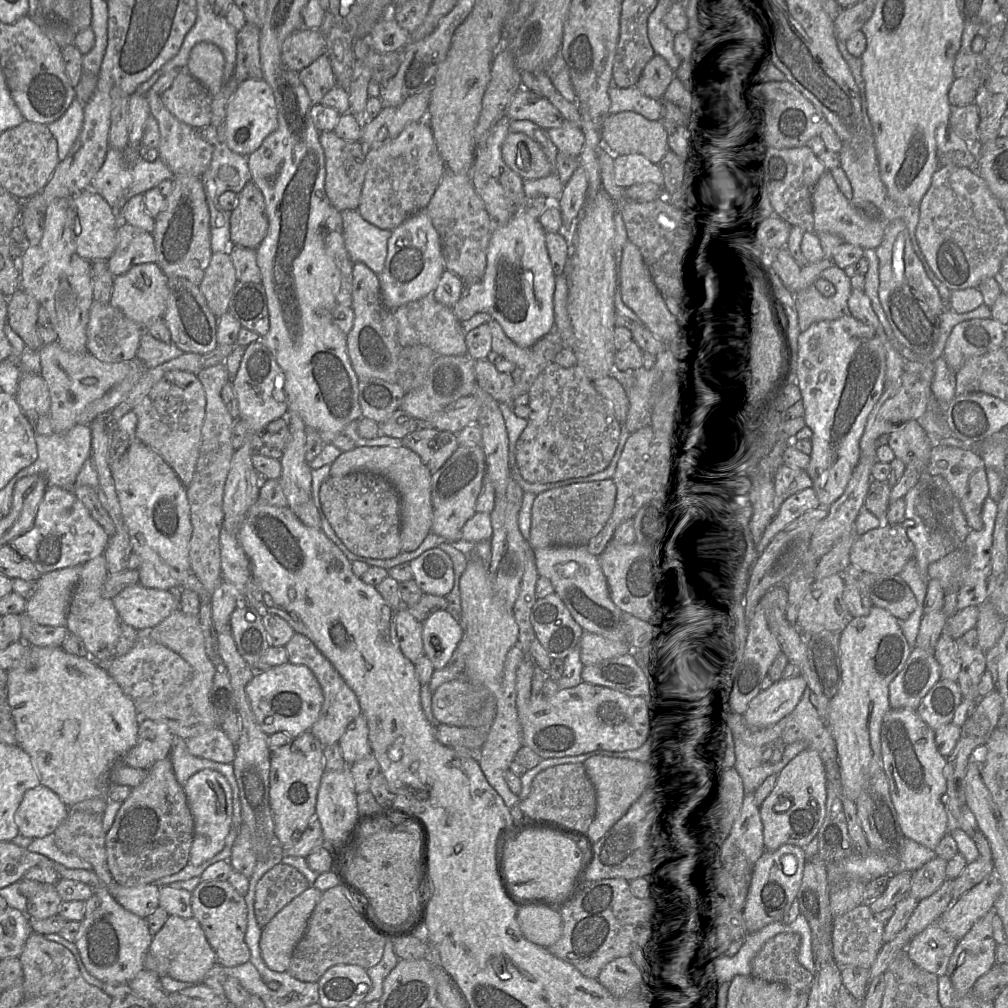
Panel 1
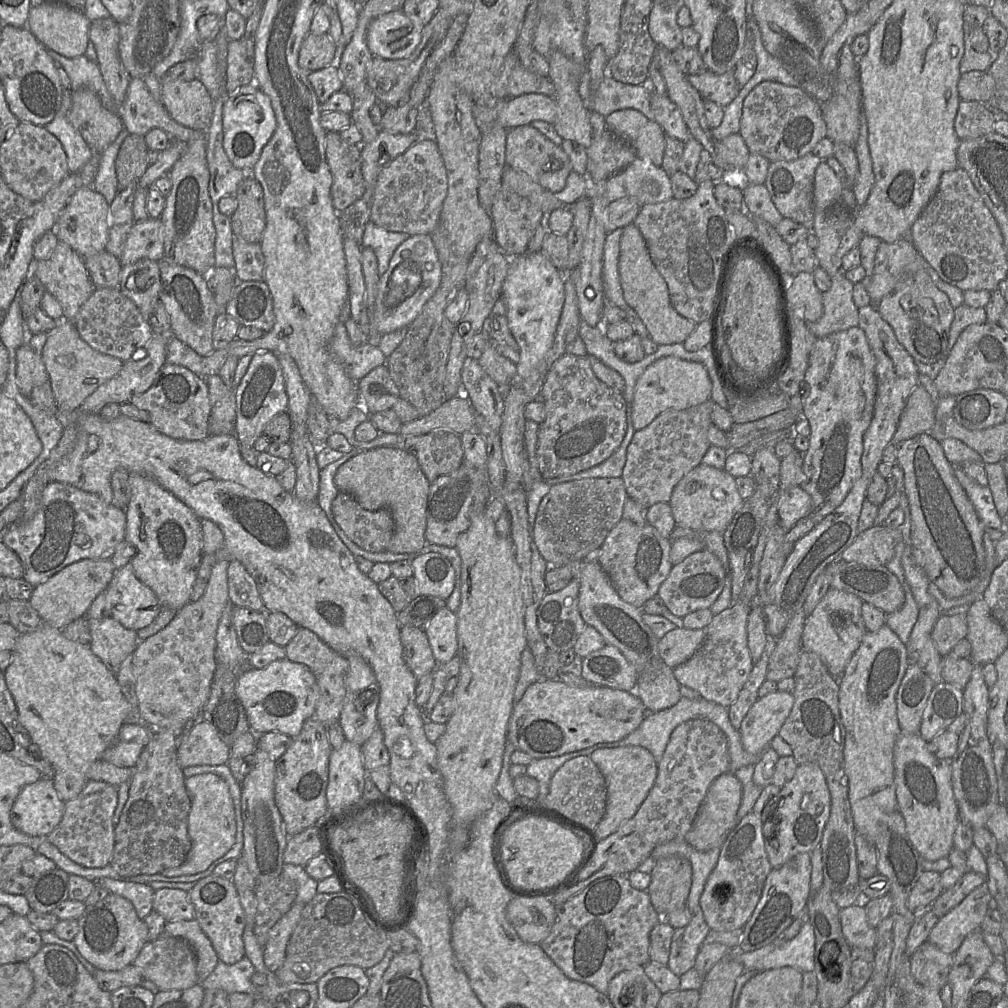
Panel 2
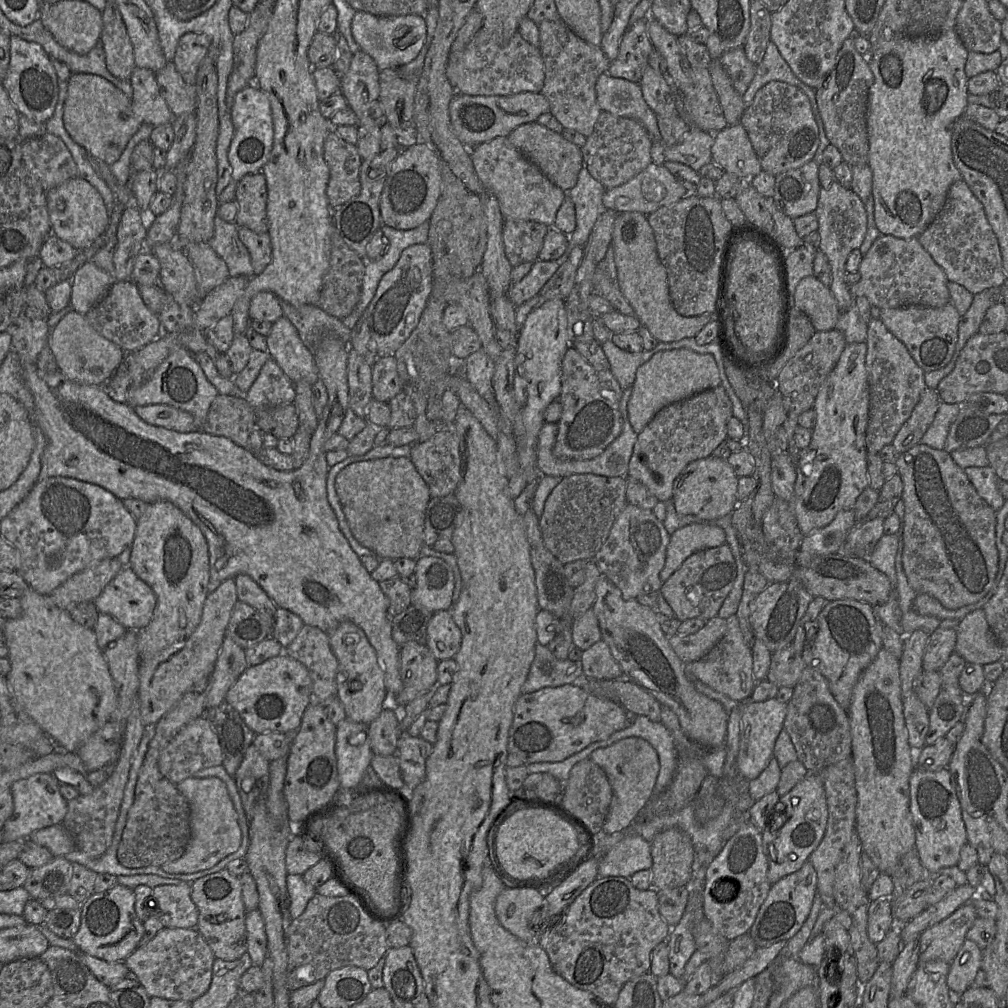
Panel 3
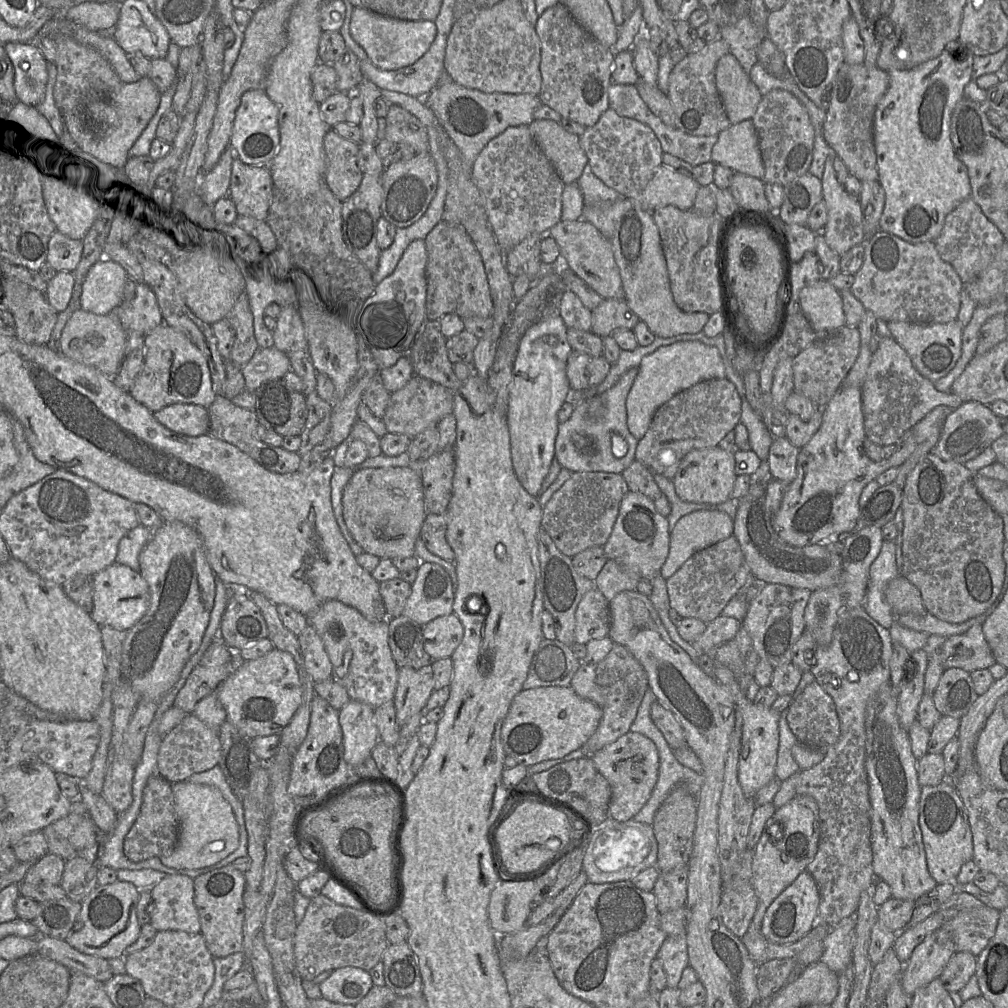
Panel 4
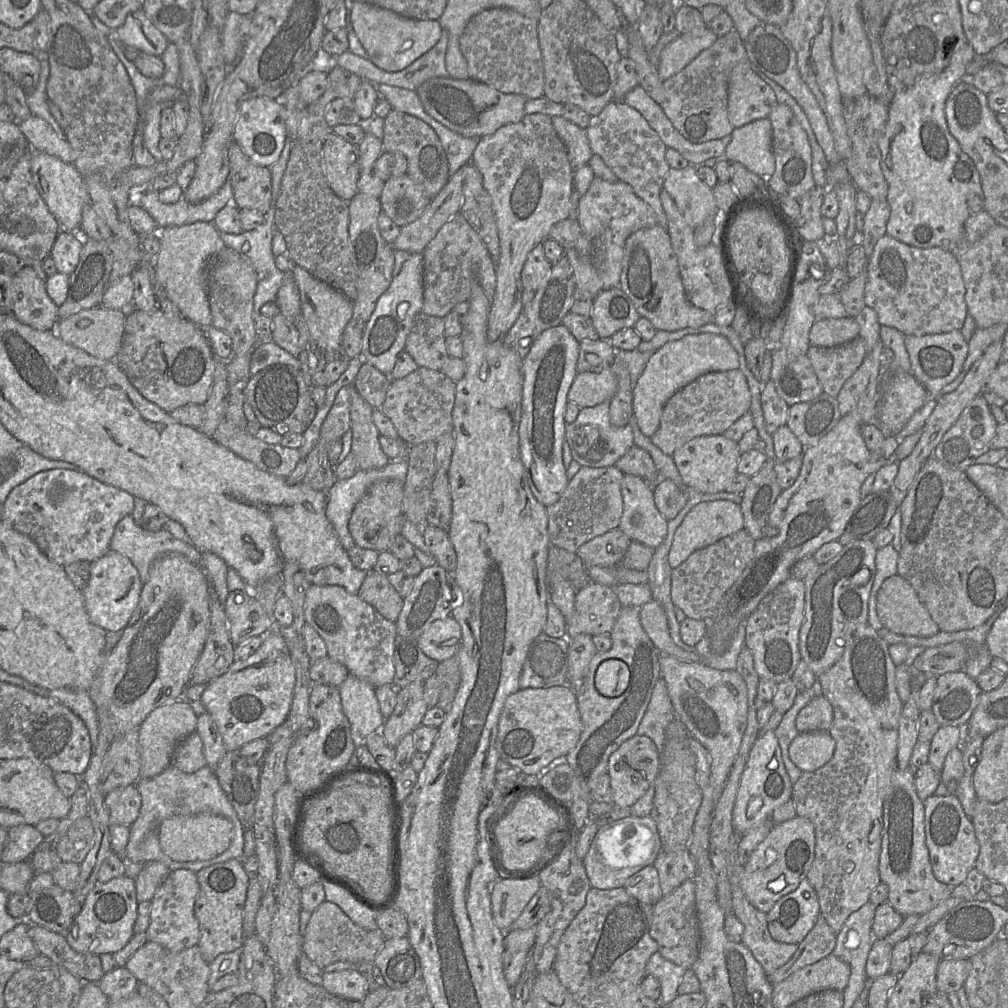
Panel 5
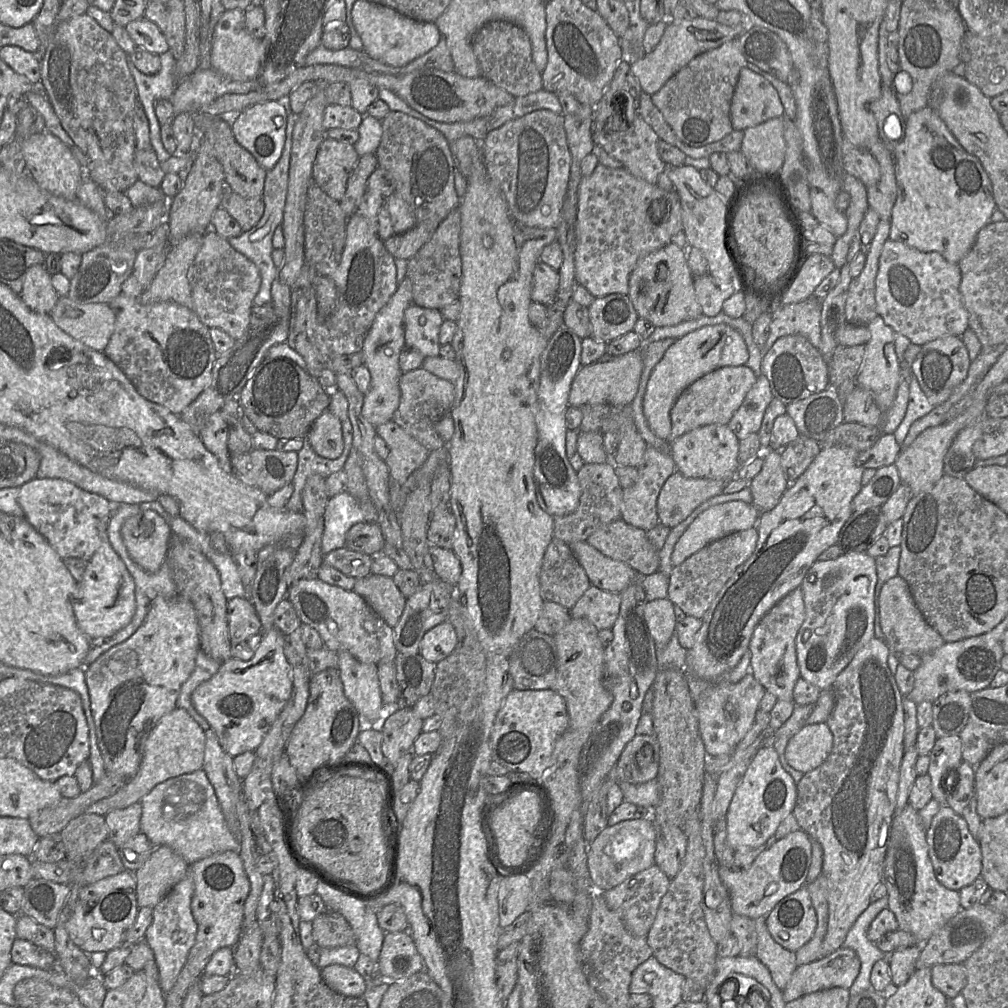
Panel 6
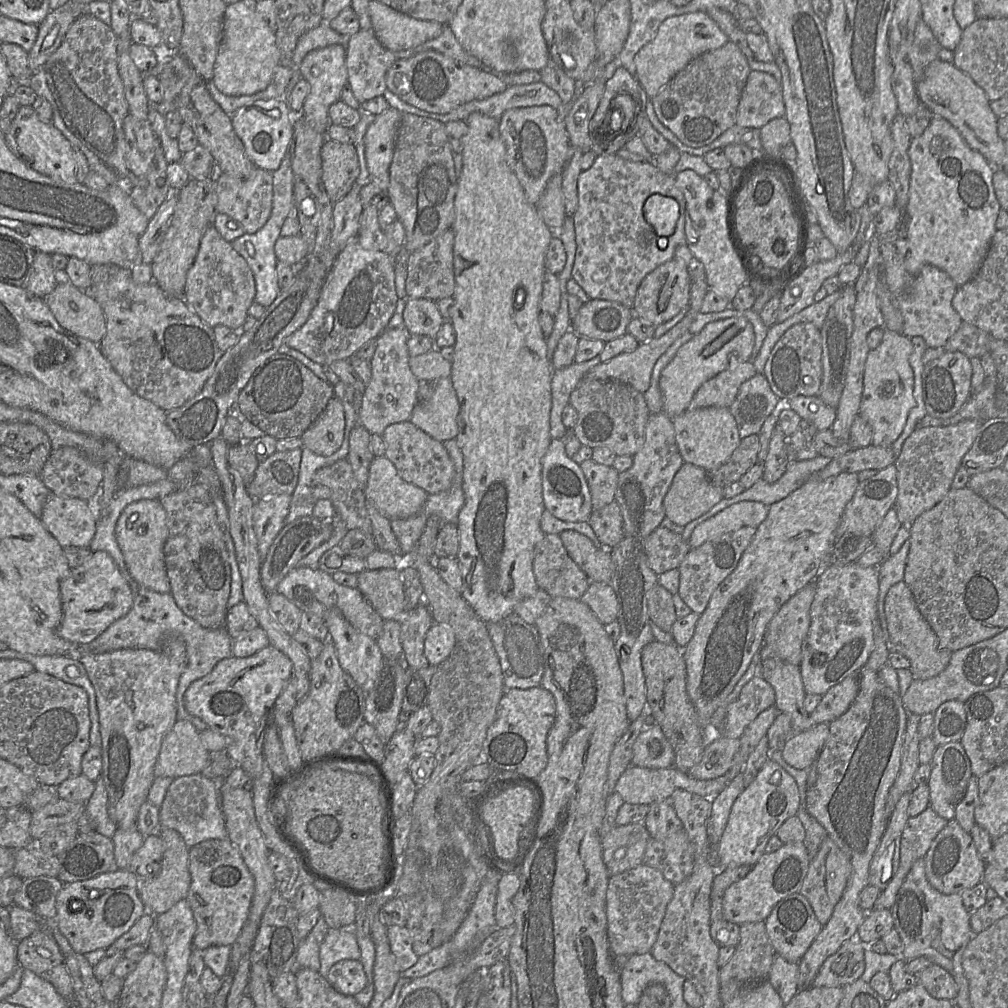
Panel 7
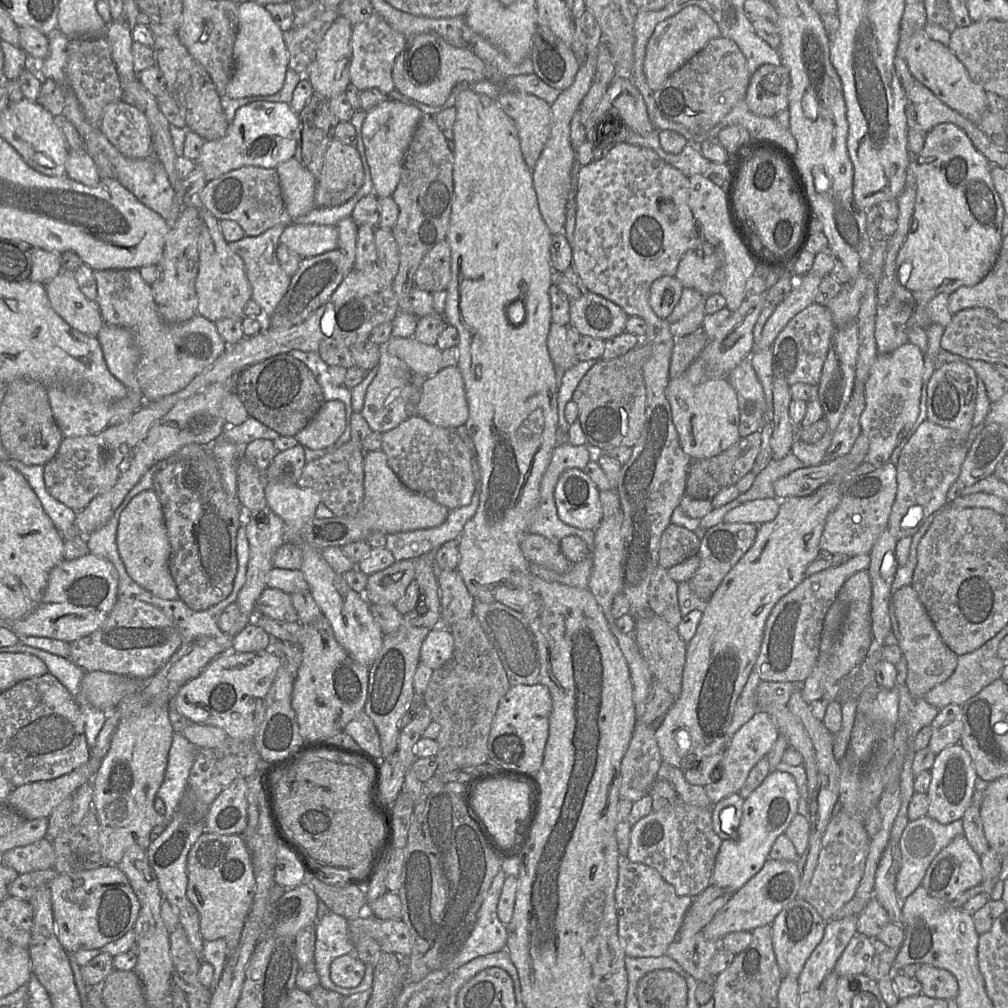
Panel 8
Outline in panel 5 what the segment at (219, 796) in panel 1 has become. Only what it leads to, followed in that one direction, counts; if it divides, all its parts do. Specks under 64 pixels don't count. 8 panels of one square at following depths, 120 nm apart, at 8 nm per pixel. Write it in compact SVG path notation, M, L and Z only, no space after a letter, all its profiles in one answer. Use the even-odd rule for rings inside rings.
M210 812L175 815L160 826L160 847L165 855L177 862L210 860L228 849L233 838L233 825L226 817Z

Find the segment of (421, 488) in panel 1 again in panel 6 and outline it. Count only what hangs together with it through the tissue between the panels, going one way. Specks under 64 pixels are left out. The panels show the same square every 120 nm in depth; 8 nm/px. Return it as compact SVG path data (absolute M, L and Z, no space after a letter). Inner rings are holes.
M359 522L346 533L346 547L370 556L383 554L386 544L381 527L376 522Z

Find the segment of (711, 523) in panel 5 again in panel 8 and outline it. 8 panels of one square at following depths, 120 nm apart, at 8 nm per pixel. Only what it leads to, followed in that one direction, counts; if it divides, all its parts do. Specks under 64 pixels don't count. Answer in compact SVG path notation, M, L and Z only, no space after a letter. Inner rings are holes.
M775 497L745 502L728 511L723 522L762 525L775 519L779 512L780 501Z

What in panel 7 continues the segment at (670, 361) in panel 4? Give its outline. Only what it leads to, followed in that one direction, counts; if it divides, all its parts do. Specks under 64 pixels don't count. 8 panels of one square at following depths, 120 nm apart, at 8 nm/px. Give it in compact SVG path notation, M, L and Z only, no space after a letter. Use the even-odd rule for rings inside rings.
M731 317L706 324L701 332L682 345L671 362L662 370L659 387L662 411L673 420L687 410L699 387L726 370L732 362L747 362L754 347L752 324L744 317Z

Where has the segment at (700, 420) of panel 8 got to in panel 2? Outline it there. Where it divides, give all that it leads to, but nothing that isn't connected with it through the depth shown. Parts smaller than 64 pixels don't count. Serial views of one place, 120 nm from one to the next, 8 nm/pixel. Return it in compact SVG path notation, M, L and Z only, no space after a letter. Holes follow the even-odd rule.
M699 464L674 487L669 505L676 526L699 531L724 532L734 515L742 508L735 478L725 470Z

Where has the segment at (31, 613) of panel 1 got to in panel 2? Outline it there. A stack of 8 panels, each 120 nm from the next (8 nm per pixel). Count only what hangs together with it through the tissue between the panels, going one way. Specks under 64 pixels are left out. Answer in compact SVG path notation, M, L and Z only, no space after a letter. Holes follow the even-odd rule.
M110 559L79 560L34 587L29 602L44 624L62 630L75 619L86 616L95 598L108 587L116 570Z

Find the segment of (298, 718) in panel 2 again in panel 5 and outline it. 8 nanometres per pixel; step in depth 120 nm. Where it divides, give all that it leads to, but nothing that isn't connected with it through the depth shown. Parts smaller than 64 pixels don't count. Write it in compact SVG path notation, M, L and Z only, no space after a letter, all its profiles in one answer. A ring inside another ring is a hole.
M274 625L264 635L259 649L246 659L236 660L226 673L208 683L201 694L201 703L214 719L226 751L239 751L246 743L268 737L287 718L294 695L296 669L288 646Z

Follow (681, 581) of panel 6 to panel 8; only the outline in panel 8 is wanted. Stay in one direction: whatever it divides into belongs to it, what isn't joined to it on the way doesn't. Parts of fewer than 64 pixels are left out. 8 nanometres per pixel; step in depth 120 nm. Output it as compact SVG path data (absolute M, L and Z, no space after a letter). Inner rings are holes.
M721 522L707 529L705 535L700 540L700 546L697 551L700 559L699 567L687 581L701 600L708 601L710 599L723 578L752 546L757 530L758 525L742 522Z

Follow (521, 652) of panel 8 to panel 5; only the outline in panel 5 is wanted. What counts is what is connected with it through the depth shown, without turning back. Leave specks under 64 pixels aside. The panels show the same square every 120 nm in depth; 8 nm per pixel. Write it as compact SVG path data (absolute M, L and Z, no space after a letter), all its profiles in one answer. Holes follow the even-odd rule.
M545 633L538 635L531 643L520 676L520 689L549 688L566 685L569 668L569 640L552 638Z

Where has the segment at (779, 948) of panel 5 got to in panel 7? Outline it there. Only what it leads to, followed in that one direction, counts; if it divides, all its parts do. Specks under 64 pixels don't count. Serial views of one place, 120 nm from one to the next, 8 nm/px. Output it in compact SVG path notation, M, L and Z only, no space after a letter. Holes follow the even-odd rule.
M774 952L768 981L780 996L784 1006L789 1003L798 992L798 973L798 963L788 962Z

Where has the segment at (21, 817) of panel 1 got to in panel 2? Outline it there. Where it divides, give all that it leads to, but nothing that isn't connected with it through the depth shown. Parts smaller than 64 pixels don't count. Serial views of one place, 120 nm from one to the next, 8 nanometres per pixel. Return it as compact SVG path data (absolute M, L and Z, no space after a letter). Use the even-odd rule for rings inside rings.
M49 777L23 787L11 809L12 825L24 834L47 837L60 823L65 802Z

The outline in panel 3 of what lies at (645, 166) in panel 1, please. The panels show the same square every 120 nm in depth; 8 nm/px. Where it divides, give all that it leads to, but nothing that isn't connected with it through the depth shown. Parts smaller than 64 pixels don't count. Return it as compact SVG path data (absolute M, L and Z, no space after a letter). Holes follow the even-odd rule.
M651 162L644 170L628 182L606 189L603 195L603 205L606 209L616 212L640 212L644 215L656 211L663 206L670 206L687 196L687 190L675 179L664 165Z

